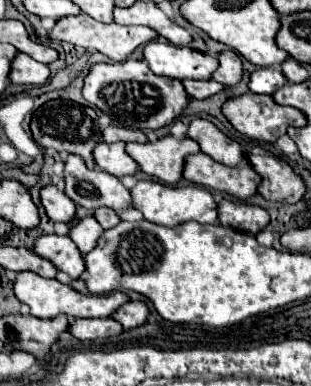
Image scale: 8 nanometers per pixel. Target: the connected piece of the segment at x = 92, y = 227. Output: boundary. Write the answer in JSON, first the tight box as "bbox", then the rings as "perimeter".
{"bbox":[69,217,103,255],"perimeter":[[[83,217],[71,225],[69,237],[77,245],[77,249],[85,255],[97,245],[97,239],[101,237],[101,233],[103,233],[103,229],[93,217]]]}

